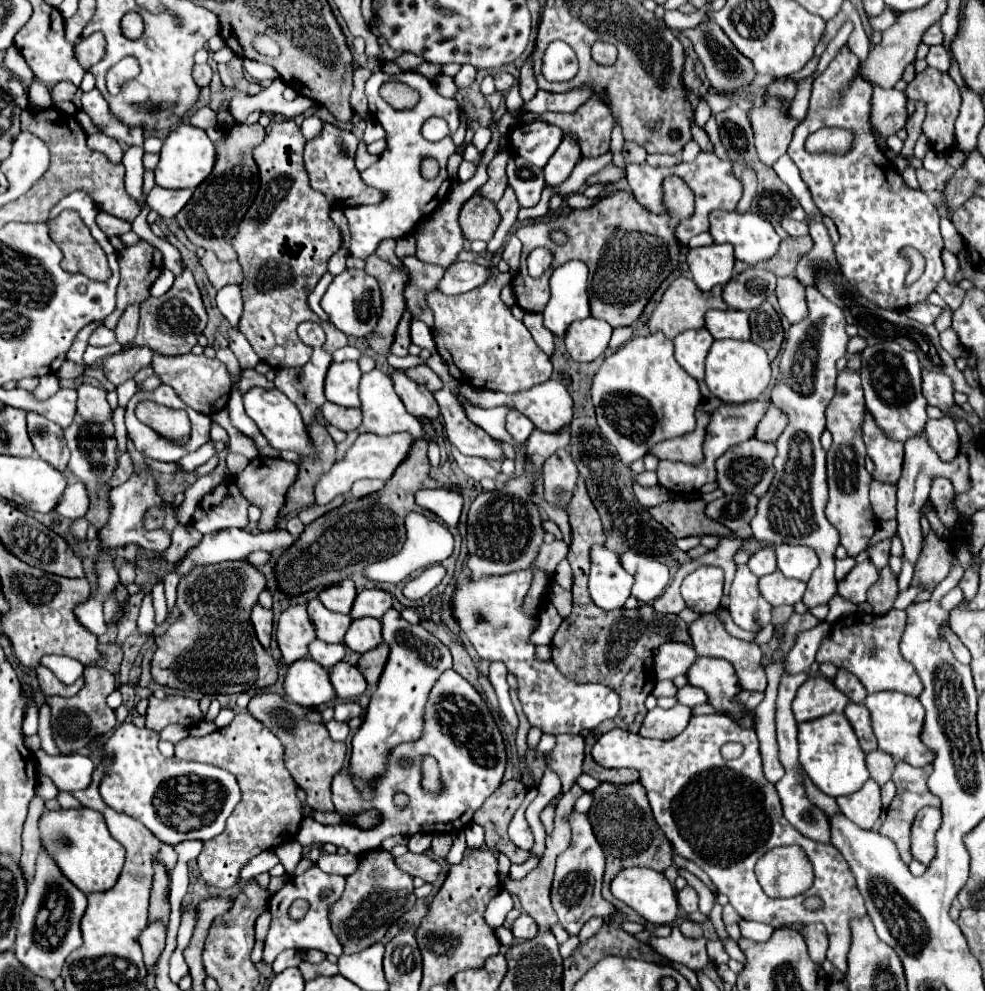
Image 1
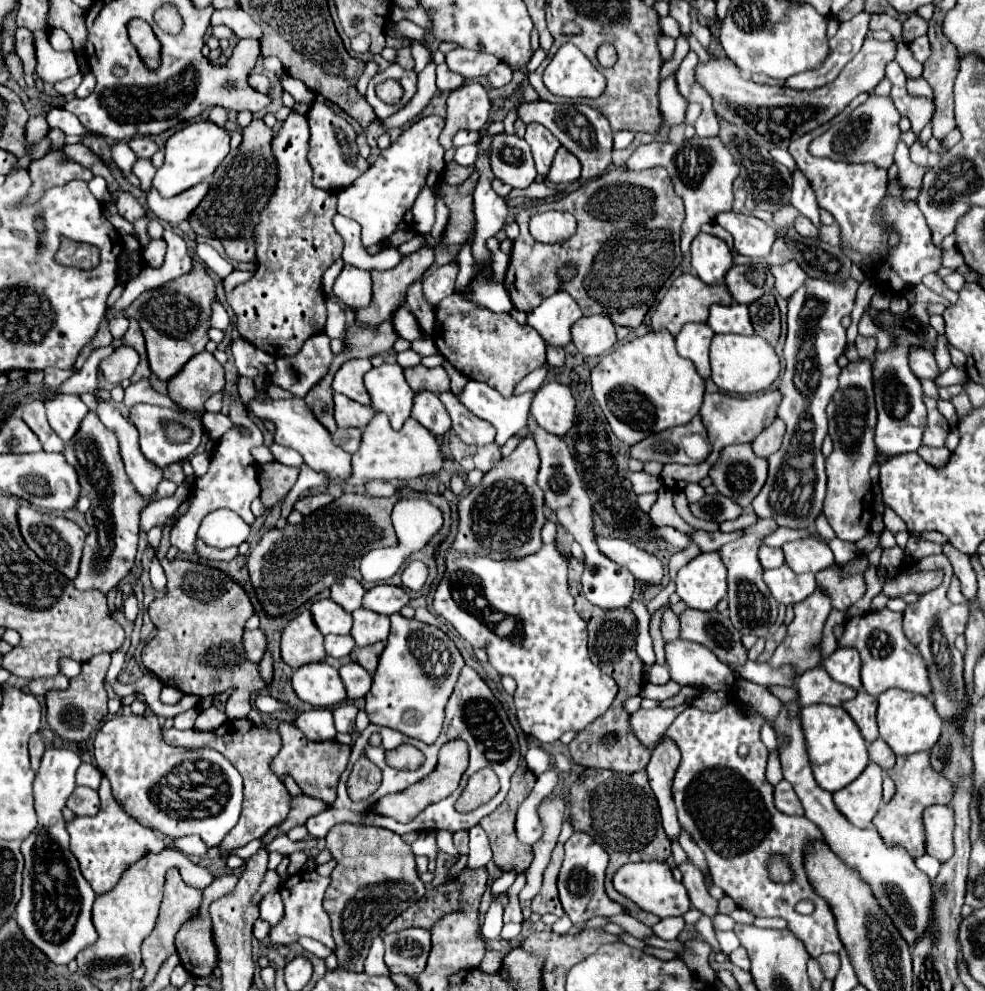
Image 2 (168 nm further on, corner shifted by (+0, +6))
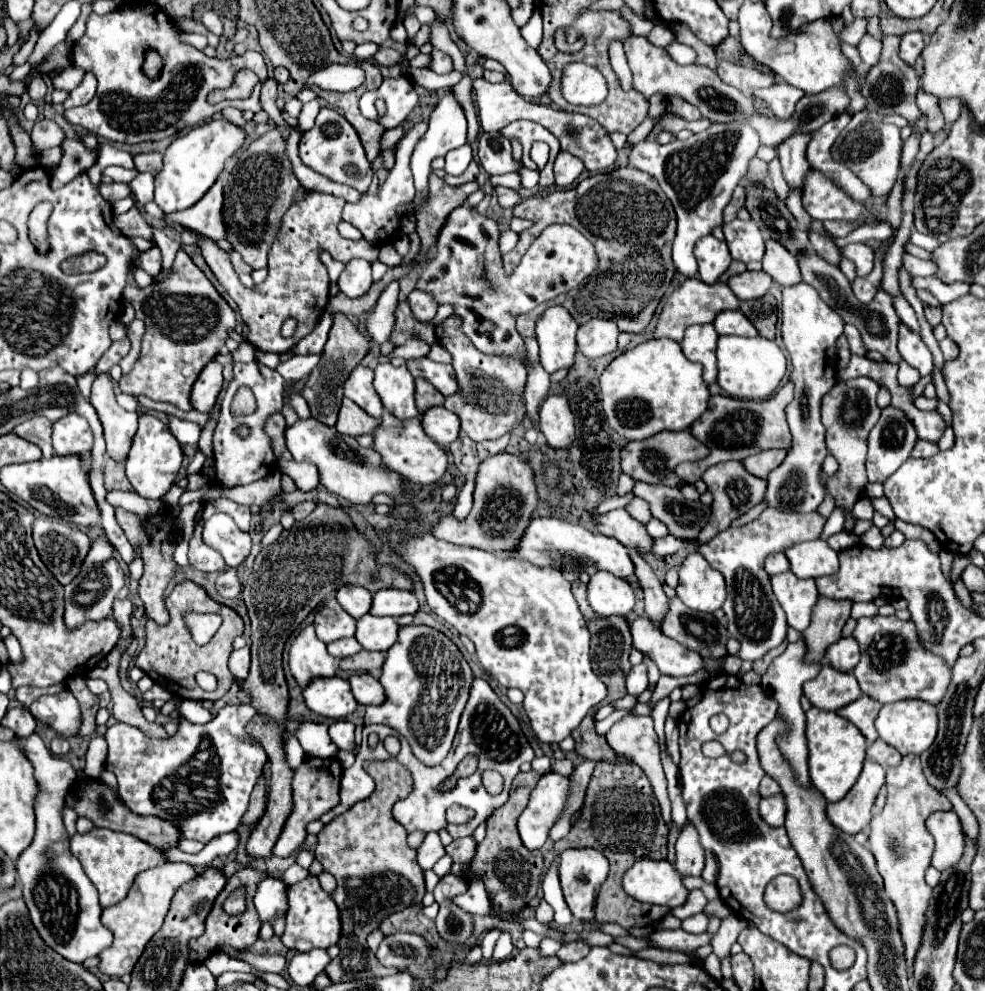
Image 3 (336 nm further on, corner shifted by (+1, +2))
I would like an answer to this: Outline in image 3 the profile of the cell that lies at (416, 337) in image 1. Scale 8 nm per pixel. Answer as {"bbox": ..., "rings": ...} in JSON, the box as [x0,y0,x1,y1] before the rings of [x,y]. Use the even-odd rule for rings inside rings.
{"bbox":[366,282,398,344],"rings":[[[390,282],[380,294],[376,308],[366,314],[366,332],[372,342],[384,344],[388,340],[394,328],[394,306],[398,306],[398,282]]]}

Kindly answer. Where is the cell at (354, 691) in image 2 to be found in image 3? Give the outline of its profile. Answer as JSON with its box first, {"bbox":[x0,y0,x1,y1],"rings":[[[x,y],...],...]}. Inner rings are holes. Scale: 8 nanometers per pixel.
{"bbox":[350,674,384,704],"rings":[[[354,674],[350,676],[350,686],[358,704],[382,704],[384,702],[384,688],[372,674]]]}

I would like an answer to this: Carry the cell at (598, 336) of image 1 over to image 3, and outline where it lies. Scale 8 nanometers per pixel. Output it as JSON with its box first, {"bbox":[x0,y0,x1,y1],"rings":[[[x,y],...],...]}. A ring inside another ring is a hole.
{"bbox":[578,320,618,358],"rings":[[[590,320],[578,328],[578,350],[586,358],[600,358],[616,350],[618,326],[610,320]]]}

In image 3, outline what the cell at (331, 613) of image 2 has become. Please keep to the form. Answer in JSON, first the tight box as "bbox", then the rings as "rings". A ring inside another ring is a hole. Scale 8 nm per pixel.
{"bbox":[314,594,356,644],"rings":[[[330,594],[318,608],[316,608],[316,618],[314,618],[314,628],[316,636],[330,644],[334,640],[354,636],[356,632],[356,620],[338,604],[334,594]]]}

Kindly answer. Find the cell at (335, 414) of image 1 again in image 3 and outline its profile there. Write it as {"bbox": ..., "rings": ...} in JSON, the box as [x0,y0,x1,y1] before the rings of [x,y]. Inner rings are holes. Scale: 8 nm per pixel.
{"bbox":[336,398,380,436],"rings":[[[344,398],[340,414],[338,414],[338,422],[336,422],[336,430],[340,434],[346,436],[362,436],[362,434],[374,434],[374,430],[380,426],[378,418],[368,416],[358,404],[354,404],[352,400]]]}

